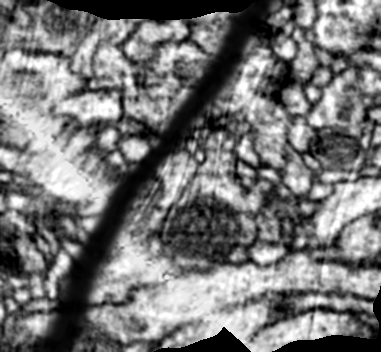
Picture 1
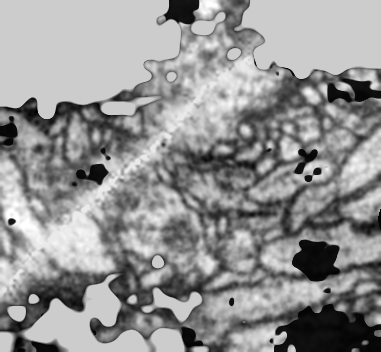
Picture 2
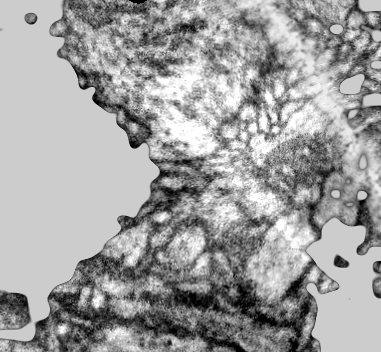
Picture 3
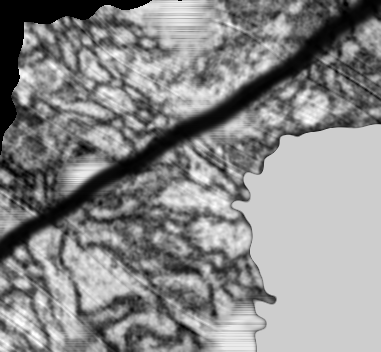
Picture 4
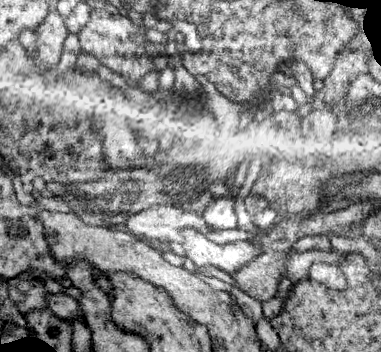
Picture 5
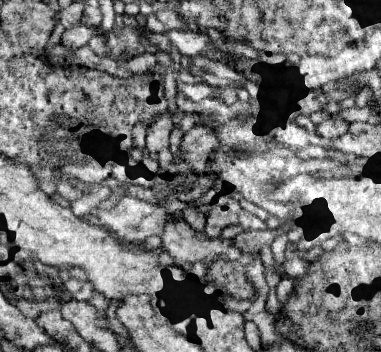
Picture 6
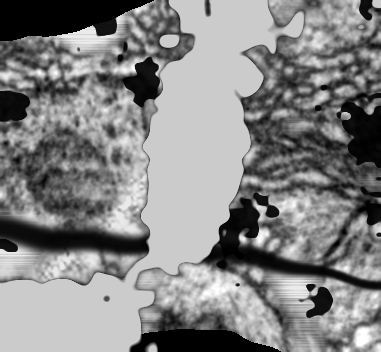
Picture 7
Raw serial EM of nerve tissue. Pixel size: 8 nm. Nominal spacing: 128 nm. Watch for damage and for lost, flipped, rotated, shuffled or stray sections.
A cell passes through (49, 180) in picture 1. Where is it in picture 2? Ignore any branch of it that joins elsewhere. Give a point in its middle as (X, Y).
(282, 186)

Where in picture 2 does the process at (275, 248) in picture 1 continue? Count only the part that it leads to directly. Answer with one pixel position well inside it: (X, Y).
(154, 279)

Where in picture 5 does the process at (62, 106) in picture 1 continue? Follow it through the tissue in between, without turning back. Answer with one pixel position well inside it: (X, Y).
(371, 110)

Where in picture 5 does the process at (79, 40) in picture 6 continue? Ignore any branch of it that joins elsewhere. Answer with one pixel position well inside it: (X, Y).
(49, 36)

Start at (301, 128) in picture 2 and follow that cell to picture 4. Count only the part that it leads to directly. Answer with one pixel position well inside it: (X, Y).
(311, 106)

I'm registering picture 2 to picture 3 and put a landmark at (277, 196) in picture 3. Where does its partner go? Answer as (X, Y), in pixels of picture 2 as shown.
(112, 213)

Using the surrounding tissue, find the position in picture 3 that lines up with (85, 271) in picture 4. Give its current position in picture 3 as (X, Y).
(269, 278)

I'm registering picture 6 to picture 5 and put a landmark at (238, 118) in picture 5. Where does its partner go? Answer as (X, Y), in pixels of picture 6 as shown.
(235, 124)

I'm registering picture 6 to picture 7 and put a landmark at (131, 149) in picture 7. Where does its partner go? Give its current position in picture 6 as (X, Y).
(153, 114)

